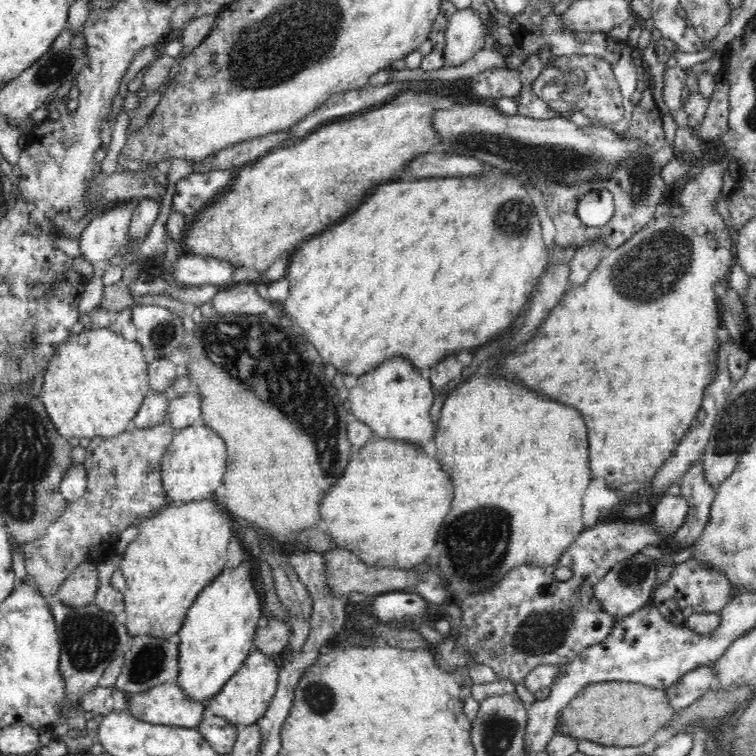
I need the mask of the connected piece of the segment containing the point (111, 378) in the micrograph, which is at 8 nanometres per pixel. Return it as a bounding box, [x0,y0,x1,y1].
[41,328,150,439]

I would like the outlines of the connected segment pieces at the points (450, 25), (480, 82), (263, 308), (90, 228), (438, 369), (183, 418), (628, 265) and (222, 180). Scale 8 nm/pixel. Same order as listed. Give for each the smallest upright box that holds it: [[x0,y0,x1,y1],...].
[[444,8,487,66],[470,66,522,99],[212,280,272,314],[79,203,134,270],[350,352,464,457],[164,388,203,430],[506,156,736,490],[172,168,236,220]]

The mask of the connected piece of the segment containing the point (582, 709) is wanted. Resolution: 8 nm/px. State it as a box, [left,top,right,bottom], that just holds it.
[560,681,677,746]

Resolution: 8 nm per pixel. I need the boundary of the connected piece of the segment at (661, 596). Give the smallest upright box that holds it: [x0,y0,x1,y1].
[652,557,733,624]

